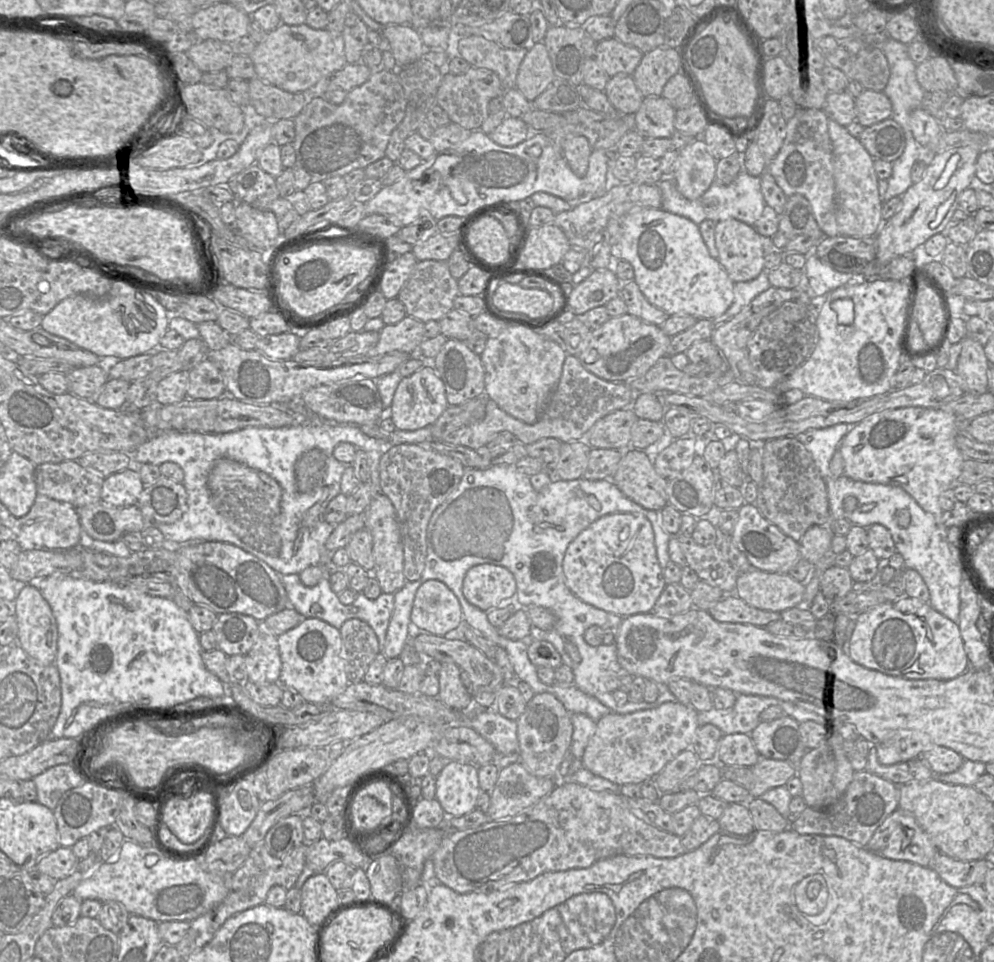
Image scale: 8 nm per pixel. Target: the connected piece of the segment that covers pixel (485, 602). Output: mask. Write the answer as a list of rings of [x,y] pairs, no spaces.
[[[492,564],[476,565],[468,570],[463,580],[466,600],[484,612],[516,601],[516,580],[505,567]]]

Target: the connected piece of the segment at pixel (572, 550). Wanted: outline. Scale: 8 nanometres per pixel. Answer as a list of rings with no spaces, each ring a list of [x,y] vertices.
[[[614,513],[598,518],[570,542],[562,567],[565,583],[574,595],[623,618],[651,613],[666,586],[651,523],[640,514]]]

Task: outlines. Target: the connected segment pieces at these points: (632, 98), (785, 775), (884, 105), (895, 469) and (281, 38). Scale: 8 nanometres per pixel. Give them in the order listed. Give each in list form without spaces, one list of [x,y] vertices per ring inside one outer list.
[[[628,74],[610,77],[604,93],[616,111],[624,116],[633,116],[644,98],[636,87],[632,75]]]
[[[760,758],[750,769],[753,783],[748,791],[752,798],[759,798],[772,788],[785,786],[790,778],[798,776],[796,766],[769,758]]]
[[[865,89],[856,102],[856,121],[863,127],[869,127],[891,118],[892,104],[883,91]]]
[[[905,407],[897,409],[883,410],[873,413],[866,417],[863,421],[854,425],[854,427],[846,434],[839,445],[839,451],[844,460],[844,475],[848,478],[866,483],[877,483],[884,485],[892,485],[902,488],[906,491],[926,512],[931,514],[939,526],[939,517],[943,513],[943,510],[939,506],[939,496],[948,489],[953,489],[958,483],[958,478],[962,470],[962,464],[966,459],[961,451],[958,449],[955,437],[959,432],[965,432],[965,424],[969,421],[960,421],[955,415],[943,411],[942,409],[924,408],[924,407]]]
[[[281,23],[276,29],[268,32],[262,42],[256,44],[250,58],[257,78],[290,93],[305,93],[324,77],[343,69],[348,64],[342,34],[332,33],[326,28],[313,29],[305,23],[297,26]]]

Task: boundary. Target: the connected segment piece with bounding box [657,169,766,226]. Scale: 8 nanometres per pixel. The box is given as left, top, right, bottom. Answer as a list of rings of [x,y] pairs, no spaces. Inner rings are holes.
[[[744,169],[728,185],[722,185],[714,181],[709,189],[695,200],[683,197],[671,178],[663,178],[657,185],[662,195],[661,208],[670,213],[684,216],[697,225],[704,220],[719,222],[727,219],[737,219],[754,226],[766,206],[761,190],[761,177],[752,176]]]

